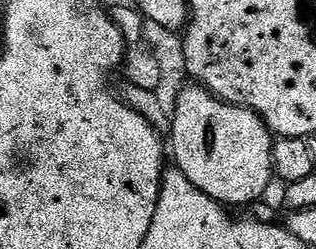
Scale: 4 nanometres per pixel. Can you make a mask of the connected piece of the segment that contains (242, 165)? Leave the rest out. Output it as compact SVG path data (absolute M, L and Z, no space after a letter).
M185 86L177 100L175 111L171 114L172 126L170 137L170 156L174 159L175 167L179 168L198 190L210 194L219 204L233 206L232 204L255 205L261 199L260 196L268 188L268 183L274 180L272 171L272 145L274 134L264 124L264 120L258 114L254 114L249 108L243 108L237 104L227 104L212 95L206 88L199 86Z

